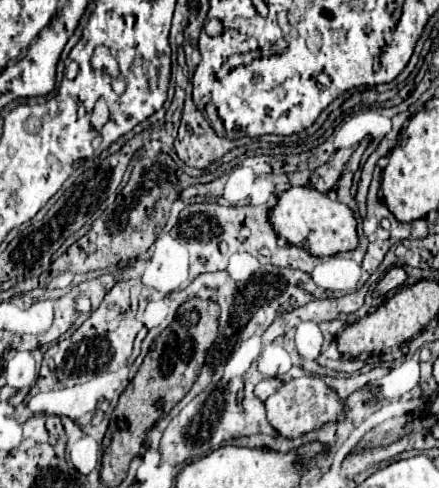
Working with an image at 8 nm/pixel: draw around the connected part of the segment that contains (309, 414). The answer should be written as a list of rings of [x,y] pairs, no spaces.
[[[306,375],[292,379],[282,385],[280,391],[276,391],[272,397],[264,401],[266,411],[268,411],[268,421],[270,425],[284,437],[300,437],[306,431],[312,431],[328,421],[342,421],[344,419],[344,405],[338,399],[338,395],[326,387],[326,383],[316,377],[316,375]]]

